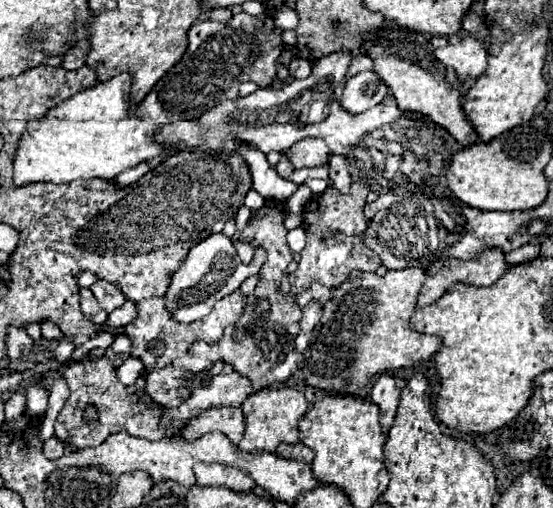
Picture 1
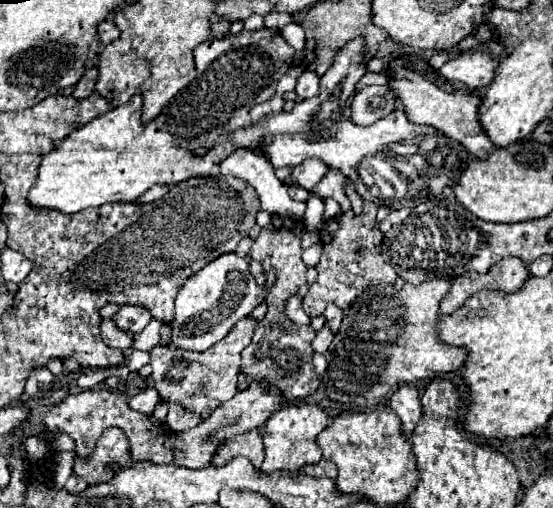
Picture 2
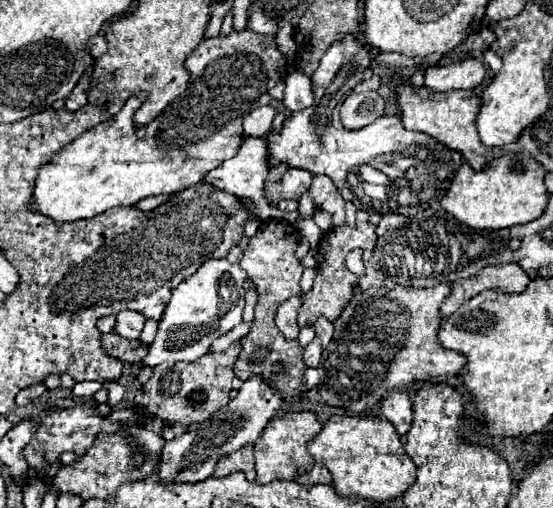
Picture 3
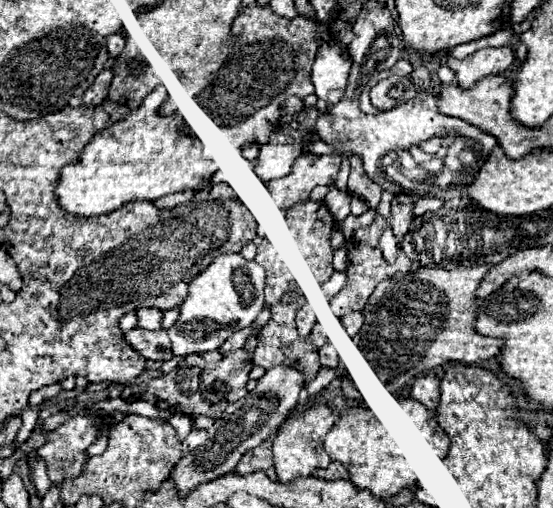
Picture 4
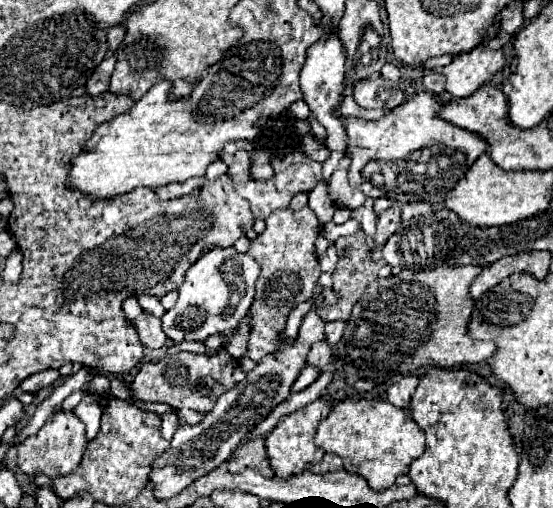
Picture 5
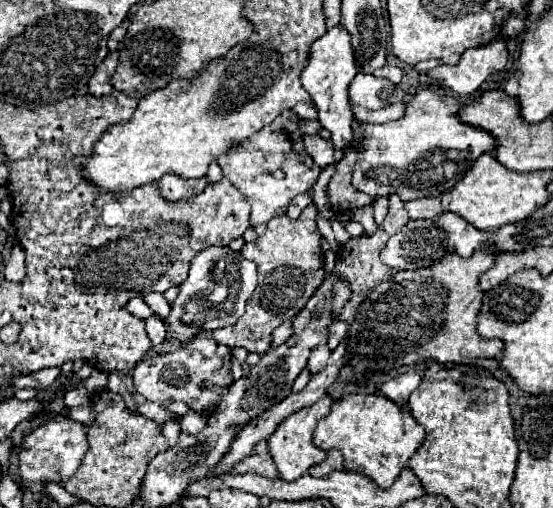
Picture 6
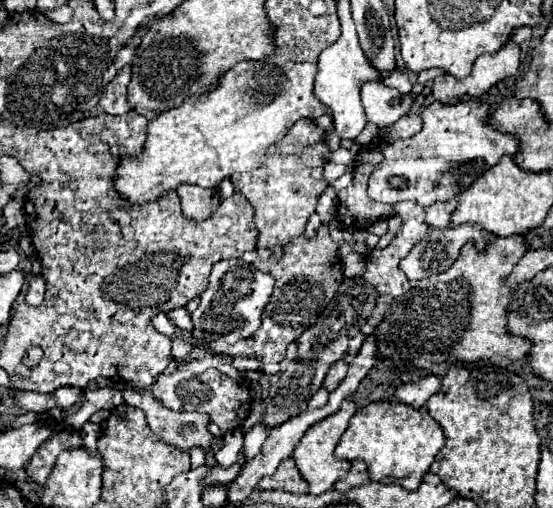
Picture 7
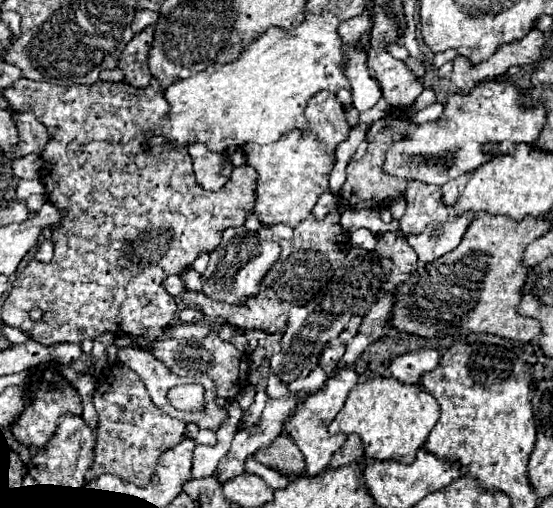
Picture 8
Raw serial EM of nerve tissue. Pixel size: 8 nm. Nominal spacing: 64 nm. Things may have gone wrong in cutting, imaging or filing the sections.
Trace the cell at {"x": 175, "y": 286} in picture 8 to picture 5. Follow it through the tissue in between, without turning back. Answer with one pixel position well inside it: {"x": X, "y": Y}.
{"x": 131, "y": 307}

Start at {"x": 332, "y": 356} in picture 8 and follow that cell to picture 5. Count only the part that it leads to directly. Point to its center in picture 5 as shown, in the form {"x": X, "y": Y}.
{"x": 319, "y": 357}

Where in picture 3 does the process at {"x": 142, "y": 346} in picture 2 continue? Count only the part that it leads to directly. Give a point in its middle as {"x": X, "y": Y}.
{"x": 148, "y": 335}

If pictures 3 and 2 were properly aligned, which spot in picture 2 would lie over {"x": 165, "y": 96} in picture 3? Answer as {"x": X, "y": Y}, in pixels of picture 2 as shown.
{"x": 177, "y": 85}

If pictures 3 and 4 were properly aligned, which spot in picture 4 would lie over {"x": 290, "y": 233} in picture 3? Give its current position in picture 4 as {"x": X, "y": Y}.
{"x": 322, "y": 219}

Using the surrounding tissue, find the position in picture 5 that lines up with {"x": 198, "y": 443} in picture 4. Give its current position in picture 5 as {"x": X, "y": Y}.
{"x": 186, "y": 438}

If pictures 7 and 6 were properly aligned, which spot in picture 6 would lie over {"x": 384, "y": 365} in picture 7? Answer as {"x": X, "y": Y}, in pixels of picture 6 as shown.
{"x": 365, "y": 355}

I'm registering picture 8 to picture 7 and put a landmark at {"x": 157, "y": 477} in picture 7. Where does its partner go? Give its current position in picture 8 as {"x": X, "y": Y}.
{"x": 151, "y": 441}

